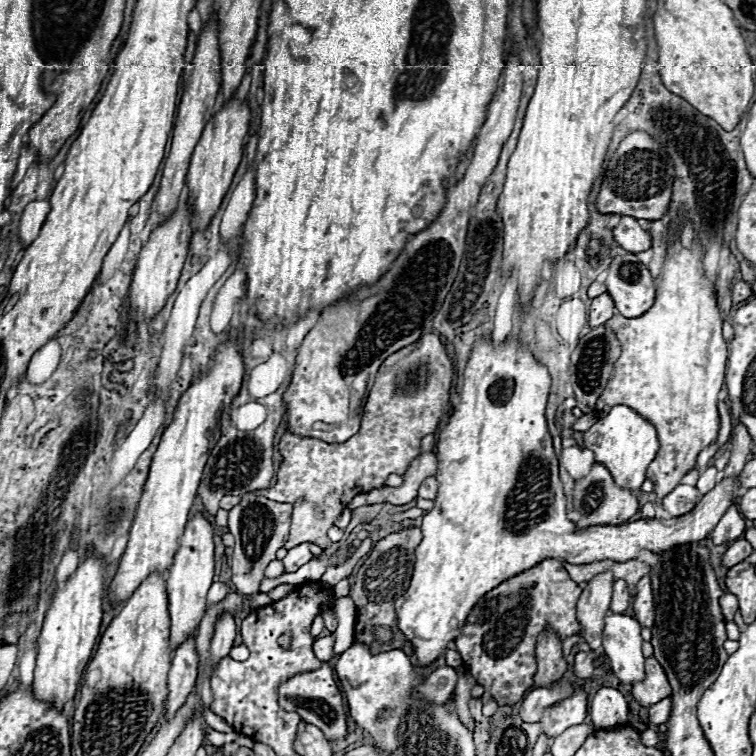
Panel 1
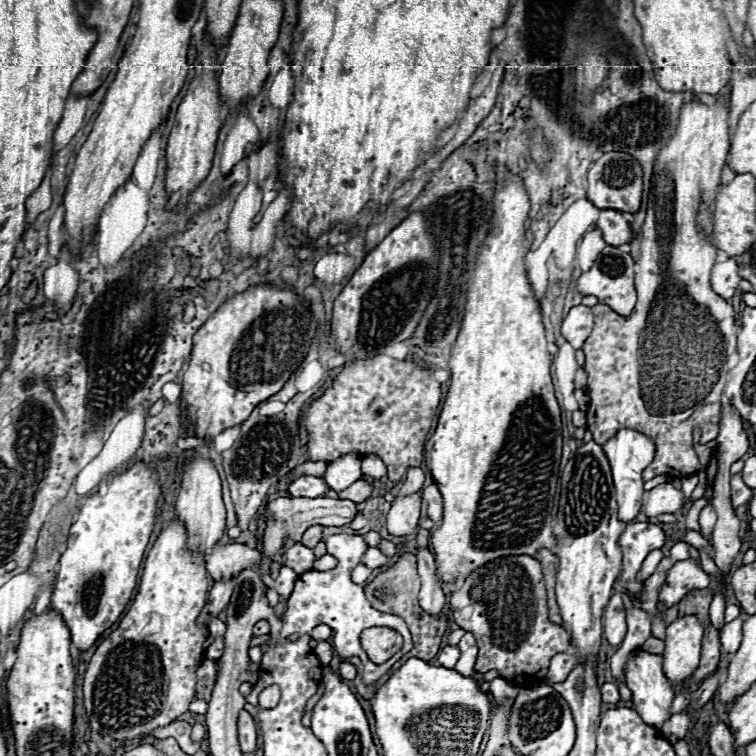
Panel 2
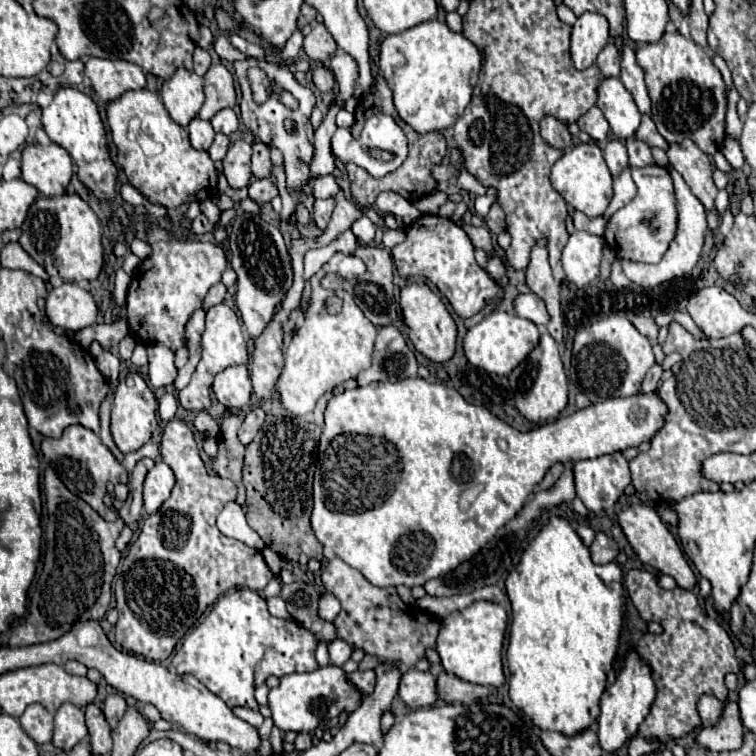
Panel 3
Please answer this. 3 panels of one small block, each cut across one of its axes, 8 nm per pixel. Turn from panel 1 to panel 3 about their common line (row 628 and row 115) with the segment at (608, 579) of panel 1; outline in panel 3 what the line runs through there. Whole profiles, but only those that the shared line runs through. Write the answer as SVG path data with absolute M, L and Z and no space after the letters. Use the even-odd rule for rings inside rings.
M592 106L586 114L582 114L582 116L578 118L578 126L580 126L580 130L588 132L590 138L596 140L596 142L608 140L610 126L608 126L602 110L598 110L598 106Z

